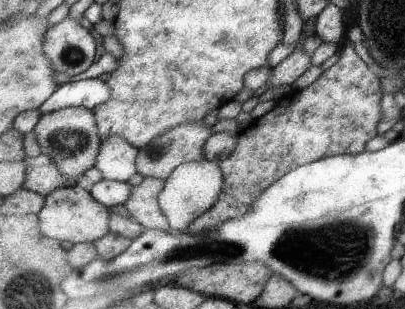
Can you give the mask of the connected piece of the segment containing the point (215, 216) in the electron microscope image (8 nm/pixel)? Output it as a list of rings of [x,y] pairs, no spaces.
[[[346,40],[339,61],[326,70],[310,87],[291,93],[278,101],[278,106],[273,111],[252,119],[251,124],[239,135],[235,151],[221,163],[223,173],[226,175],[226,189],[219,203],[195,220],[187,232],[205,234],[207,230],[215,229],[223,222],[244,216],[250,212],[254,202],[269,186],[307,162],[313,163],[326,157],[366,151],[367,142],[380,134],[377,128],[384,118],[385,94],[382,88],[382,76],[359,56],[354,44]]]

